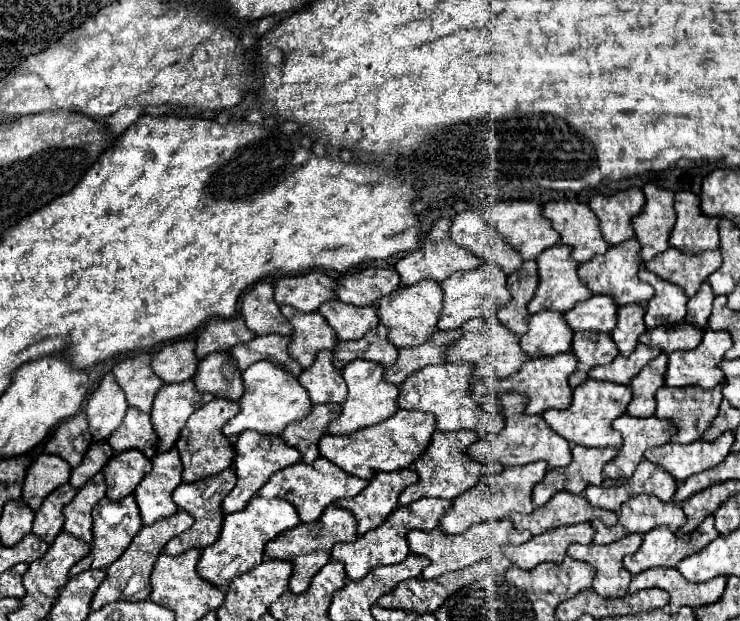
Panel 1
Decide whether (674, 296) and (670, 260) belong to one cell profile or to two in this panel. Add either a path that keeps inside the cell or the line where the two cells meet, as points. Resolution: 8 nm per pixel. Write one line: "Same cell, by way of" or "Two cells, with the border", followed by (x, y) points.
Two cells, with the border (644, 266), (650, 272), (661, 276), (664, 280), (681, 286), (686, 291), (686, 296), (689, 299)

